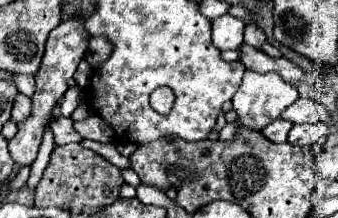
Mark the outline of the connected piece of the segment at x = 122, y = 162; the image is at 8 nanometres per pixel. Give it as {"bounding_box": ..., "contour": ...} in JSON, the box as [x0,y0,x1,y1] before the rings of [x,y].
{"bounding_box":[81,141,131,169],"contour":[[[83,141],[81,145],[87,147],[87,149],[91,149],[91,151],[95,151],[95,153],[101,155],[101,157],[105,157],[109,163],[113,163],[113,165],[119,167],[119,169],[129,169],[129,167],[131,167],[129,157],[123,157],[123,155],[115,149],[113,143],[103,145],[103,143],[97,143],[97,141]]]}

